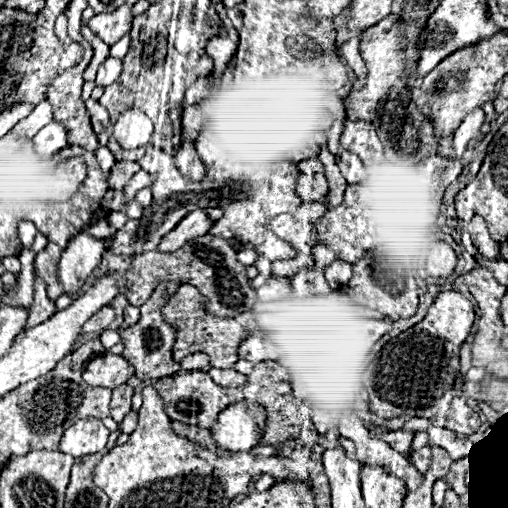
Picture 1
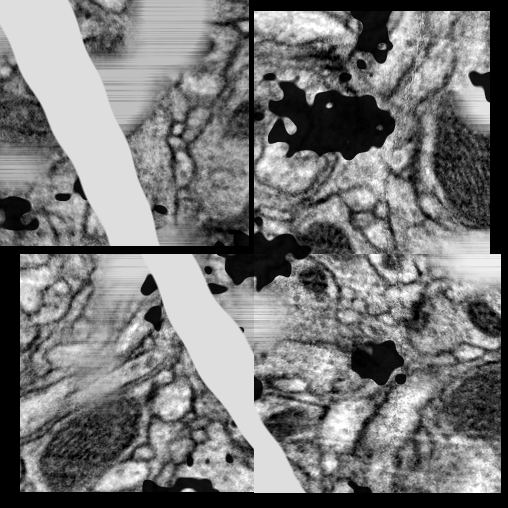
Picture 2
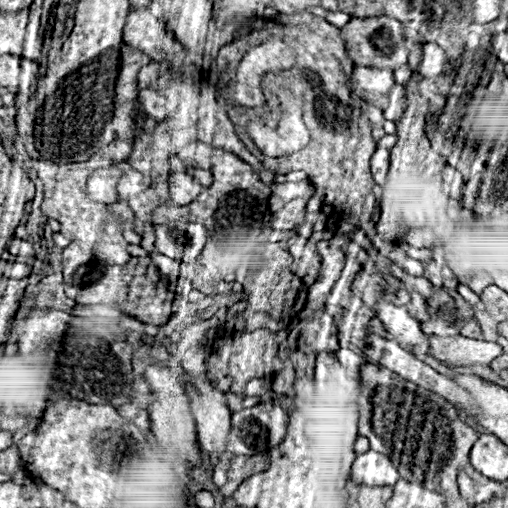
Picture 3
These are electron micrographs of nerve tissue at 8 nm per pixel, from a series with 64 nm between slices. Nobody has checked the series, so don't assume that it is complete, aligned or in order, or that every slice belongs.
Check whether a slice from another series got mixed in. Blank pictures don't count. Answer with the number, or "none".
none

